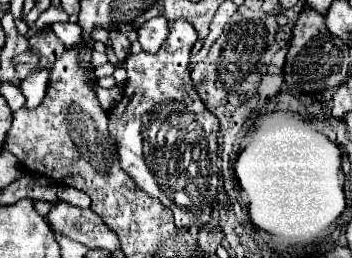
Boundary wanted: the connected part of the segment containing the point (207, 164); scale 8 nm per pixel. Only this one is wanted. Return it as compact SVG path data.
M186 19L168 21L170 35L160 47L158 53L136 53L128 55L122 67L128 73L128 83L124 87L122 101L110 109L108 113L108 129L110 135L116 139L120 165L126 171L128 177L138 183L140 189L144 189L148 195L160 199L166 207L172 209L174 221L178 229L202 229L208 225L212 217L212 207L218 197L218 119L202 105L202 99L198 99L198 91L194 89L192 77L190 77L190 51L194 43L198 41L196 29Z

